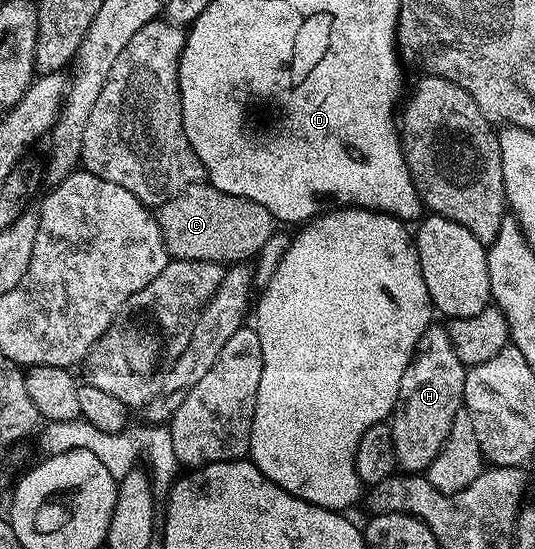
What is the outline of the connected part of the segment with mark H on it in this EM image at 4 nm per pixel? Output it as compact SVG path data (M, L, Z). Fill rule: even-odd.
M431 325L418 342L417 354L400 381L398 405L389 420L398 467L406 473L422 473L442 452L454 418L463 410L464 377L468 368L456 357L454 342L445 326Z

